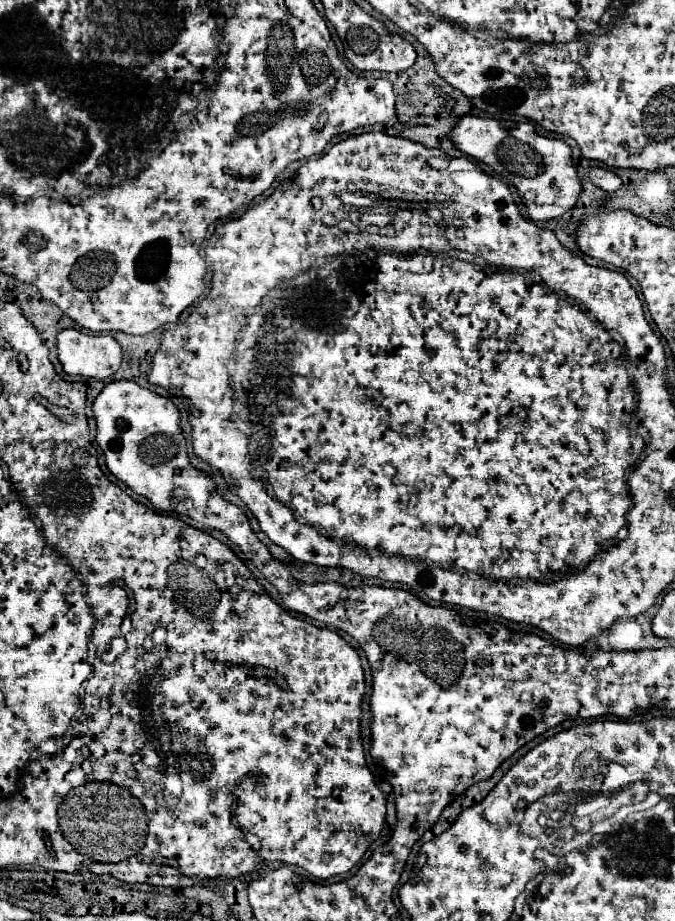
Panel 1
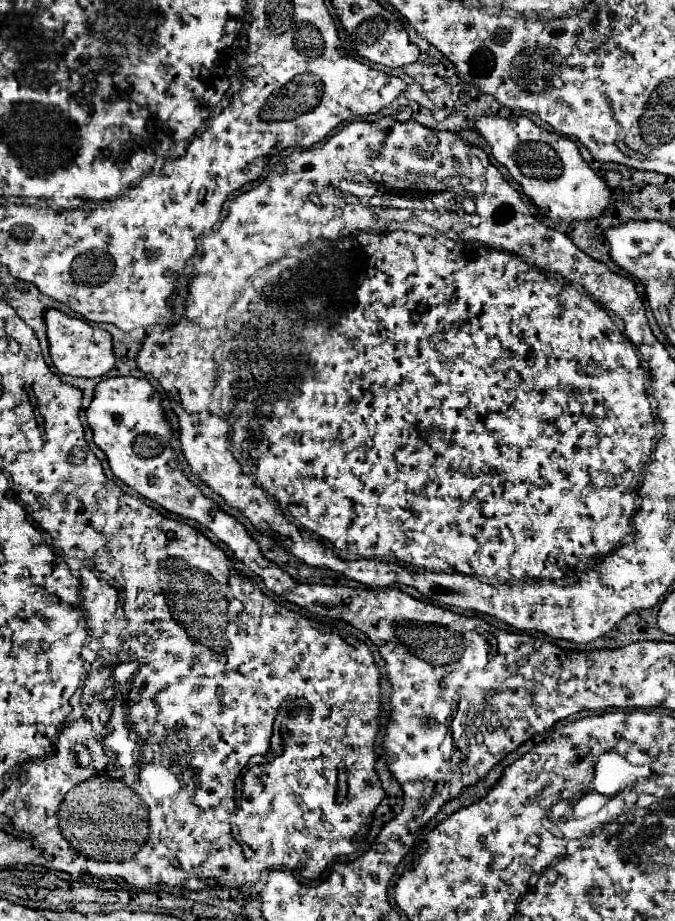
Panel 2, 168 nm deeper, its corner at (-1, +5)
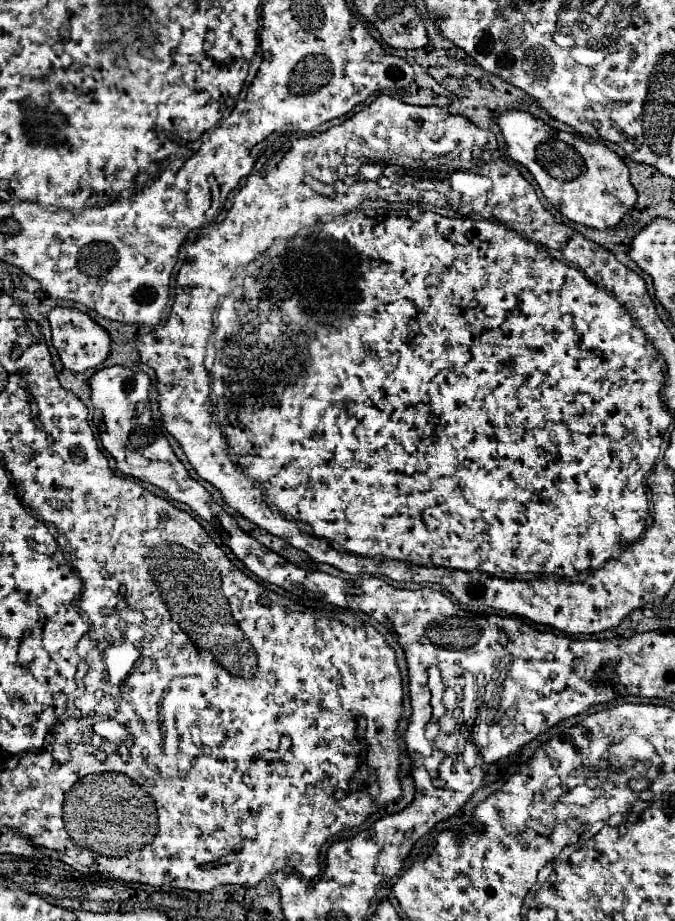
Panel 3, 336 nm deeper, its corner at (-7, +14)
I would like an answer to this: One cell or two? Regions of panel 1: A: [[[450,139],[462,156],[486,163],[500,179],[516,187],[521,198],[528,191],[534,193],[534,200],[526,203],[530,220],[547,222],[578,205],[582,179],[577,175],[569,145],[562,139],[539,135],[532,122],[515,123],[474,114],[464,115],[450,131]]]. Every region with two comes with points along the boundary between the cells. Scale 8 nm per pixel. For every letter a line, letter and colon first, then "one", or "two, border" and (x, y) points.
A: one

